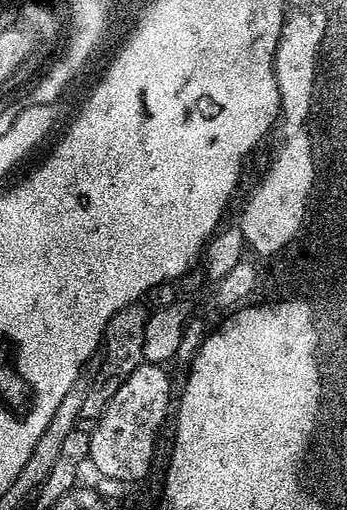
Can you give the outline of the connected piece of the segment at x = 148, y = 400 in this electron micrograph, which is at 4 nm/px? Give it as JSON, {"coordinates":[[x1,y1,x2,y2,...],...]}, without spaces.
{"coordinates":[[142,364,121,382,119,392,111,396,101,417,96,419,90,438,89,458,95,460,96,467,105,480,114,478,117,482,140,483,149,459,153,432,165,411,166,393,171,382,165,375,164,365]]}

